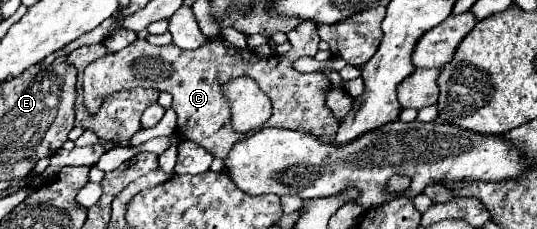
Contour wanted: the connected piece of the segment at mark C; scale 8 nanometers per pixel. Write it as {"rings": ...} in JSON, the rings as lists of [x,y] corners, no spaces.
{"rings":[[[302,22],[287,34],[291,49],[282,56],[272,56],[268,60],[260,60],[250,50],[240,50],[230,46],[226,40],[208,40],[204,46],[196,50],[180,50],[174,44],[168,46],[152,46],[146,40],[136,40],[124,50],[94,60],[84,70],[84,106],[90,114],[96,114],[106,96],[124,90],[124,88],[158,88],[174,98],[174,112],[178,114],[178,132],[188,140],[204,146],[212,156],[224,160],[232,146],[238,140],[248,138],[250,134],[238,134],[230,124],[230,110],[226,98],[220,98],[220,86],[238,76],[248,76],[256,80],[262,92],[272,102],[272,116],[264,126],[278,128],[296,128],[300,132],[310,132],[320,138],[320,142],[330,142],[336,136],[340,122],[326,108],[324,98],[330,90],[330,80],[322,72],[300,74],[292,68],[292,62],[302,56],[314,56],[318,52],[318,34],[314,22]]]}

